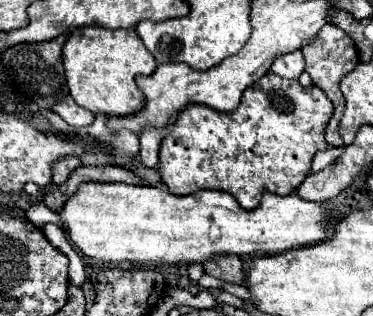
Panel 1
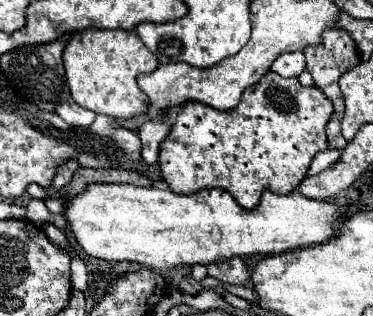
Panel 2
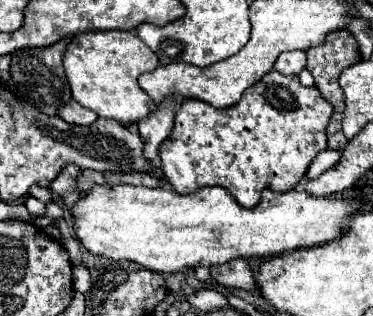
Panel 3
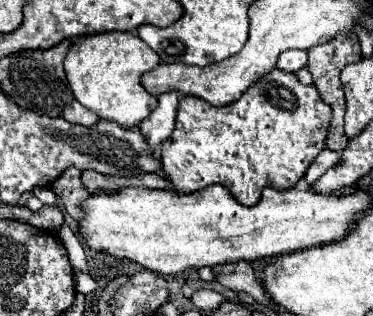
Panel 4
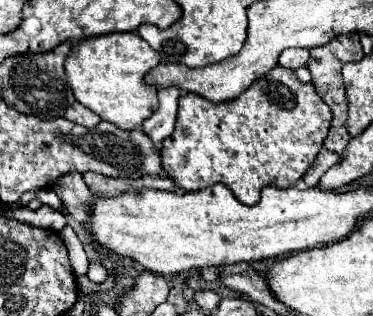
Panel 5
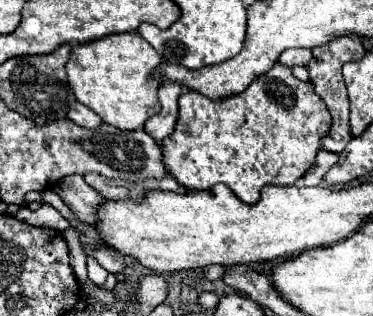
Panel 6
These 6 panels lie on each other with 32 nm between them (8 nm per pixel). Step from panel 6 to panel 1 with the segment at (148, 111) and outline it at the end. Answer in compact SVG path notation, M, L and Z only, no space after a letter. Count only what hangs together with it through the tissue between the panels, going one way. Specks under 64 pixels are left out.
M102 26L72 30L62 48L62 62L70 96L94 114L104 112L112 116L128 116L144 106L144 96L134 78L136 74L152 74L156 70L156 60L144 48L136 30L110 30Z

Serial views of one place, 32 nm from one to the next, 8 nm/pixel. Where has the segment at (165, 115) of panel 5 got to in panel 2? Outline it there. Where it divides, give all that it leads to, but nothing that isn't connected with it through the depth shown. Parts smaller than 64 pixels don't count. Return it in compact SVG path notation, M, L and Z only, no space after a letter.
M170 116L164 120L148 120L140 128L140 140L142 140L142 160L148 166L154 166L158 162L158 146L168 136L170 130Z

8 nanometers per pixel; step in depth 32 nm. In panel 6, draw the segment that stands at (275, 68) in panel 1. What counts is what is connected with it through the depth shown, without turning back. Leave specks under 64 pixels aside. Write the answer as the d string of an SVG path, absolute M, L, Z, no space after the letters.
M290 48L280 54L280 64L288 66L288 68L306 66L310 62L310 58L312 58L312 52L308 48Z

